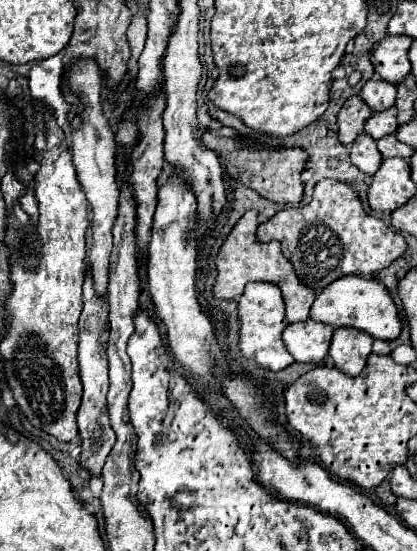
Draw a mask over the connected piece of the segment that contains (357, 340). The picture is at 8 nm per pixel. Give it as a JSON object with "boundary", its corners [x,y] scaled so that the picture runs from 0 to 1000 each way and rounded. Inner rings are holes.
{"boundary":[[[808,595],[789,628],[789,650],[818,675],[856,682],[890,642],[890,628],[894,613],[880,603],[856,595]]]}

